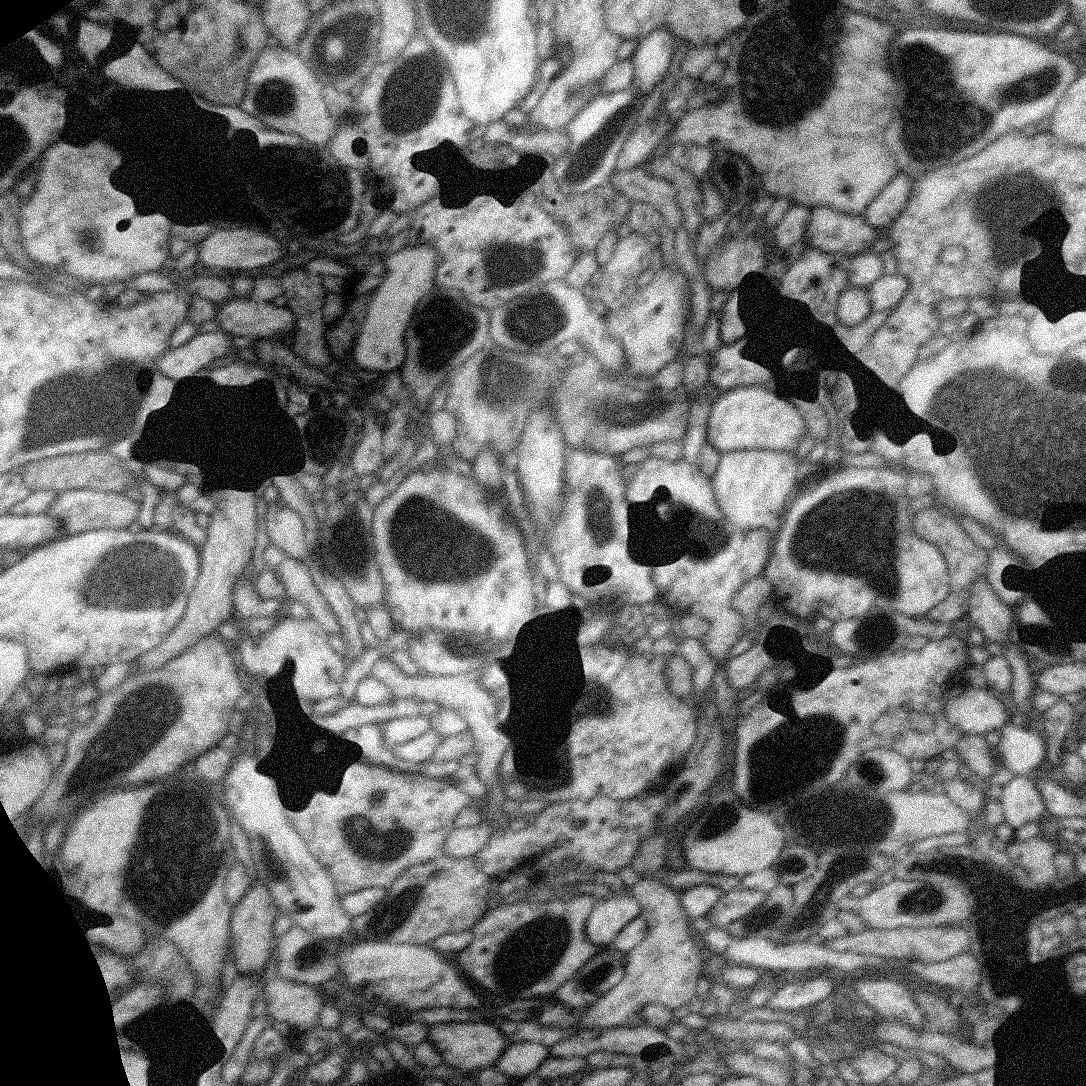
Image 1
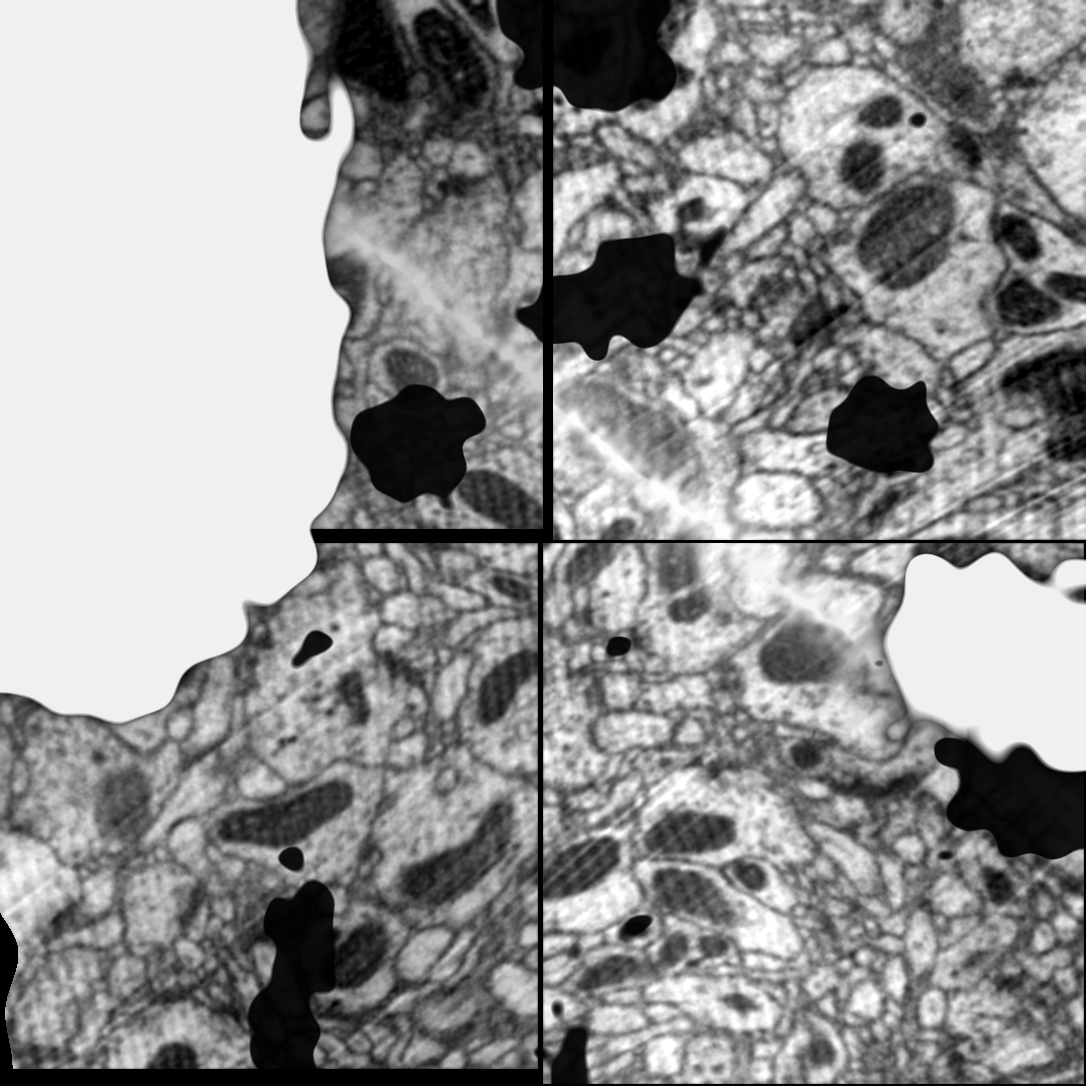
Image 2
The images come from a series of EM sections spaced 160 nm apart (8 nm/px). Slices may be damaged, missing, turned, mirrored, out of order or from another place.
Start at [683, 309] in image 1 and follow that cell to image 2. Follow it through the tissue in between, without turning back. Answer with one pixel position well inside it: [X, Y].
[743, 407]

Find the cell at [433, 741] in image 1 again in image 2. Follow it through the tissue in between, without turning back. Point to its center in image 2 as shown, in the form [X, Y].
[390, 639]

